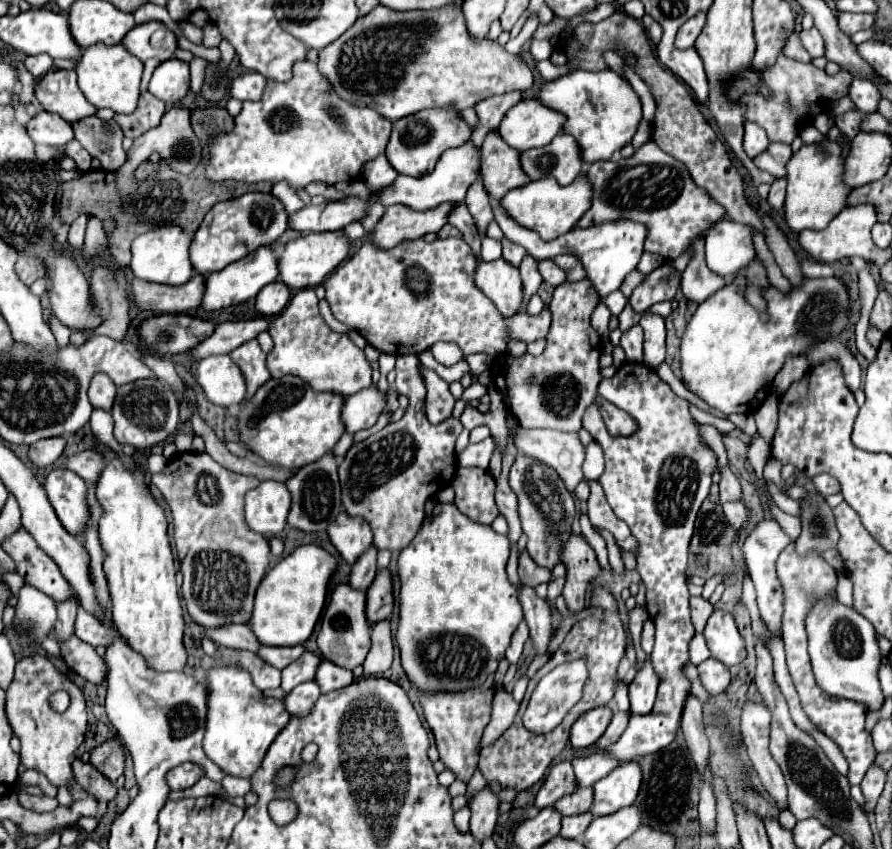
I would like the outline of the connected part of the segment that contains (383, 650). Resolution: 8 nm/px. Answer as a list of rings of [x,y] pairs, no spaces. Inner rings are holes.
[[[378,621],[372,629],[372,647],[366,655],[362,667],[366,675],[378,675],[390,669],[394,659],[394,643],[390,621]]]

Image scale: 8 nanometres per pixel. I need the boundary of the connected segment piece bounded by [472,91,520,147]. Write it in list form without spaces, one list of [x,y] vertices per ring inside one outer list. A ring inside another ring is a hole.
[[[510,91],[498,97],[488,97],[482,103],[476,103],[476,115],[478,115],[478,125],[472,127],[472,143],[476,147],[482,145],[486,131],[492,131],[500,125],[504,119],[506,111],[520,101],[520,91]]]

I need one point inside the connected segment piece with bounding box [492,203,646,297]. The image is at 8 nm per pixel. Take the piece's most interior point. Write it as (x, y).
(609, 252)

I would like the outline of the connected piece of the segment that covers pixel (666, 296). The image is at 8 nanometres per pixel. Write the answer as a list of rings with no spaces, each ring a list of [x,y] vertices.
[[[670,261],[656,267],[652,273],[646,275],[646,279],[636,287],[636,291],[630,297],[630,305],[636,313],[644,313],[654,303],[672,301],[676,291],[680,289],[682,273],[674,269]]]

